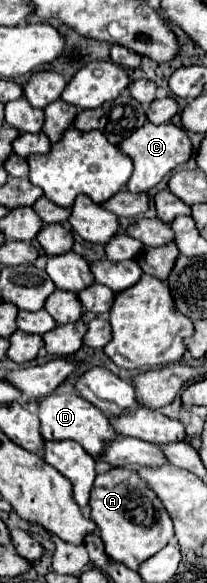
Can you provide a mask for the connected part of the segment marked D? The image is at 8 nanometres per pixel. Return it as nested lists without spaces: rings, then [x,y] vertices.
[[[50,394],[40,400],[38,404],[38,418],[40,418],[40,432],[44,440],[74,440],[78,442],[90,456],[100,456],[106,442],[116,438],[116,432],[110,426],[110,420],[104,412],[98,412],[88,400],[82,400],[82,396],[70,394]]]

